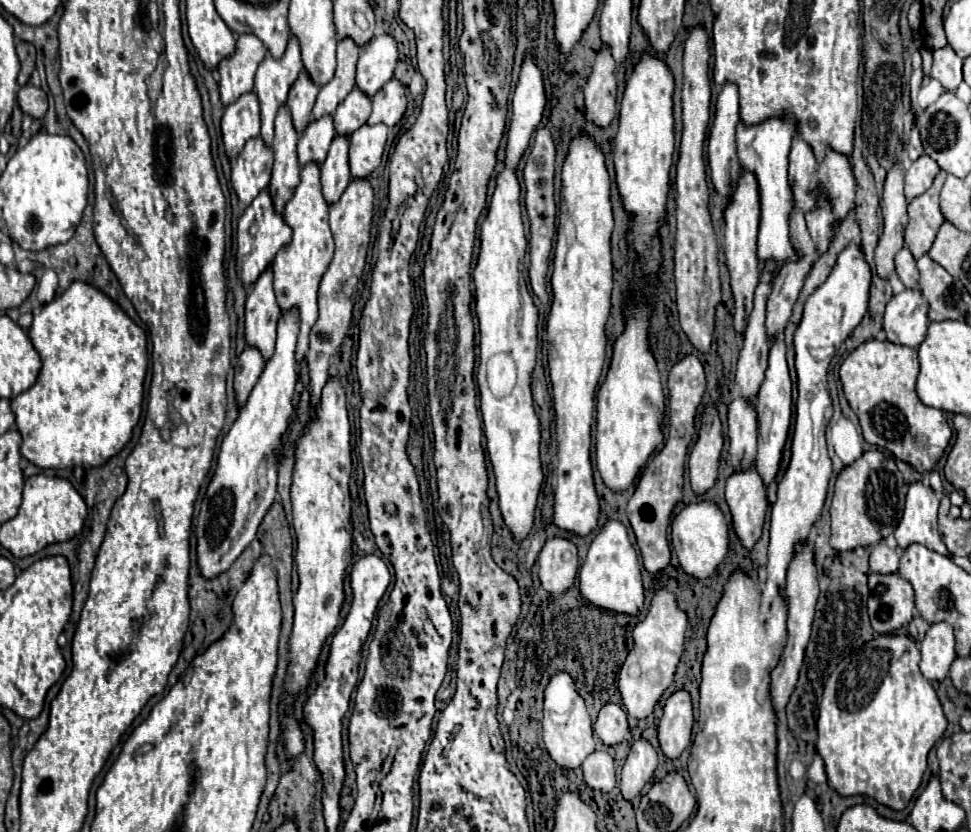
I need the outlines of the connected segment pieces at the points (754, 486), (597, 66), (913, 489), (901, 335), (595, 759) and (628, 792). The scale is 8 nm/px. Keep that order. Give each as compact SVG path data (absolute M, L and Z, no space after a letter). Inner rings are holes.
M755 464L745 470L735 470L727 478L725 500L731 508L733 526L743 546L751 550L761 538L761 528L767 512L767 498L763 478L759 476Z
M601 48L593 64L593 72L583 90L585 118L595 126L609 126L615 116L615 60L609 48Z
M919 480L911 482L905 498L903 518L895 530L897 544L907 548L909 544L917 542L939 554L949 554L937 532L937 508L939 496L933 492L933 488Z
M905 288L887 302L883 328L887 332L887 340L893 344L917 348L921 340L925 340L929 318L927 304L923 302L919 288Z
M593 752L583 762L585 782L601 792L611 792L617 784L615 778L615 760L607 752Z
M647 740L631 744L631 752L621 770L621 792L627 800L633 800L641 788L649 782L657 768L657 752Z

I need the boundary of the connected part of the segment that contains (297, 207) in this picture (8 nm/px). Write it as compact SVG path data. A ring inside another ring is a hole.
M309 162L301 168L301 182L295 186L291 200L285 204L283 216L285 222L293 228L293 238L287 246L283 246L275 260L273 260L273 274L275 274L275 292L277 302L281 308L291 308L297 304L301 312L301 334L297 344L297 362L305 358L305 352L309 348L309 332L311 326L317 320L317 288L321 282L321 276L325 268L329 266L329 260L333 258L333 236L329 230L329 206L321 192L319 182L319 166L315 162Z

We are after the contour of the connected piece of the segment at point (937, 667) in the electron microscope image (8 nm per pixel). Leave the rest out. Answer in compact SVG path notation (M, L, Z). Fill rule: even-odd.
M935 622L927 630L921 642L921 662L919 668L929 680L943 680L949 674L955 654L953 628L947 622Z

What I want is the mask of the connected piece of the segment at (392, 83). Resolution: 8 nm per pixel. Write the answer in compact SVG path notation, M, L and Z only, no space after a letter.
M391 78L375 96L373 96L373 112L369 116L369 124L387 124L393 128L405 114L407 98L403 84L397 78Z

